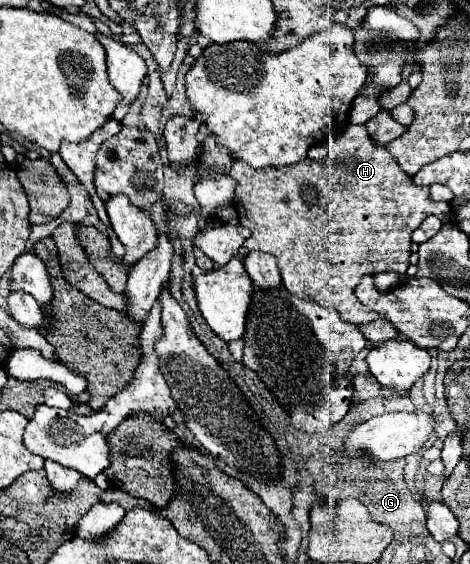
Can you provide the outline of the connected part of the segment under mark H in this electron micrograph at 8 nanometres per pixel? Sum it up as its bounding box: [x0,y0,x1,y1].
[230,126,451,324]

